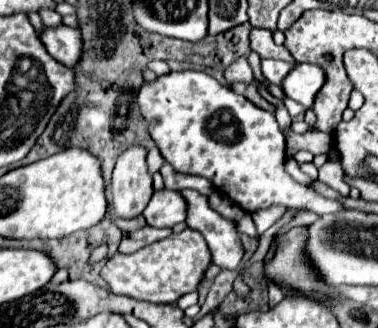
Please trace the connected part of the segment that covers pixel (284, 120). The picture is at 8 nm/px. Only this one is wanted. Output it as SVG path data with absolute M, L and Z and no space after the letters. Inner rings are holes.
M263 85L260 86L259 93L274 106L276 120L281 128L281 131L284 133L285 129L291 125L292 119L289 116L283 101L272 96L268 89Z

